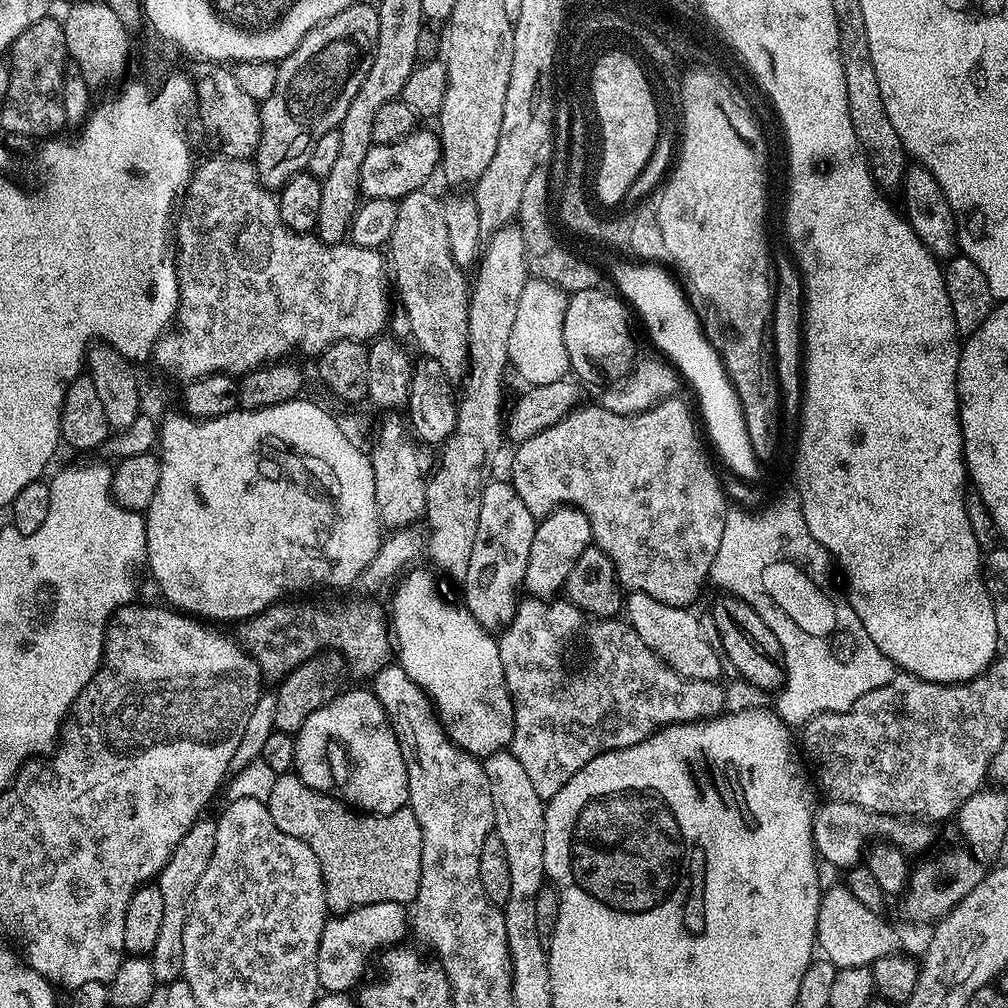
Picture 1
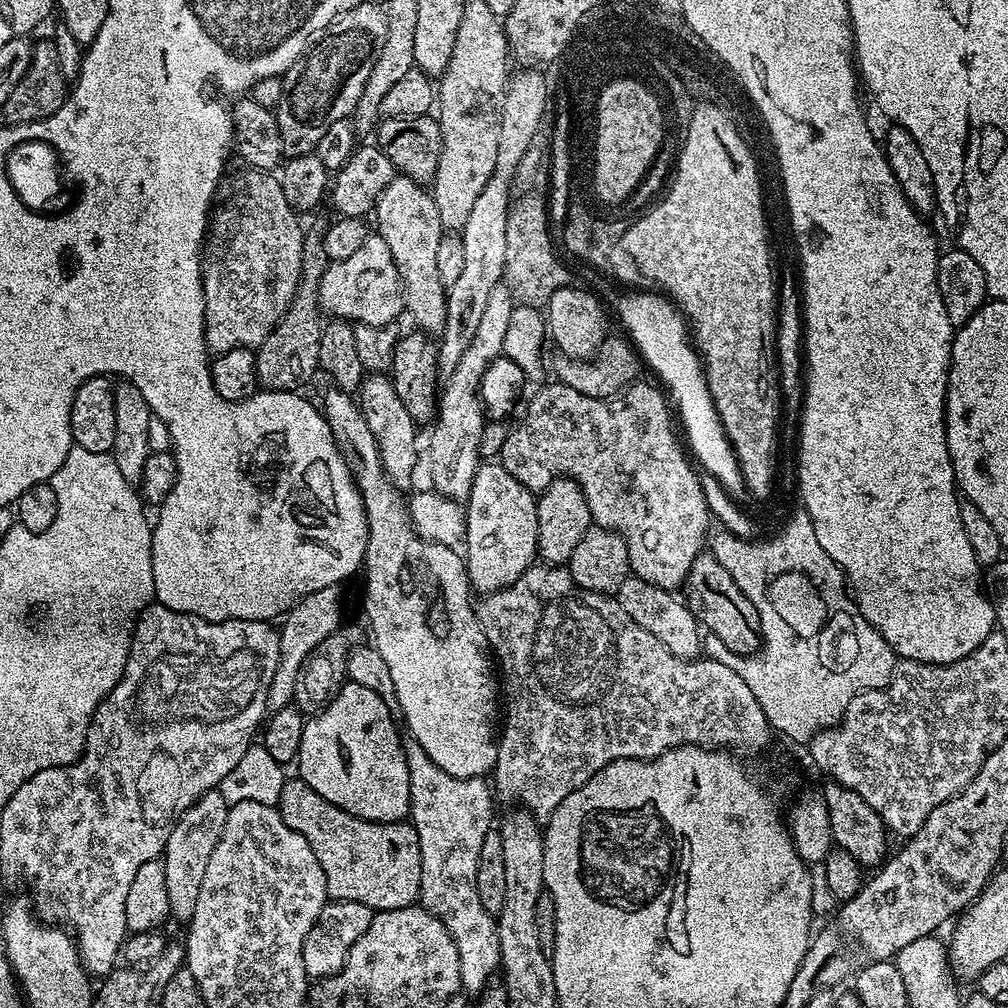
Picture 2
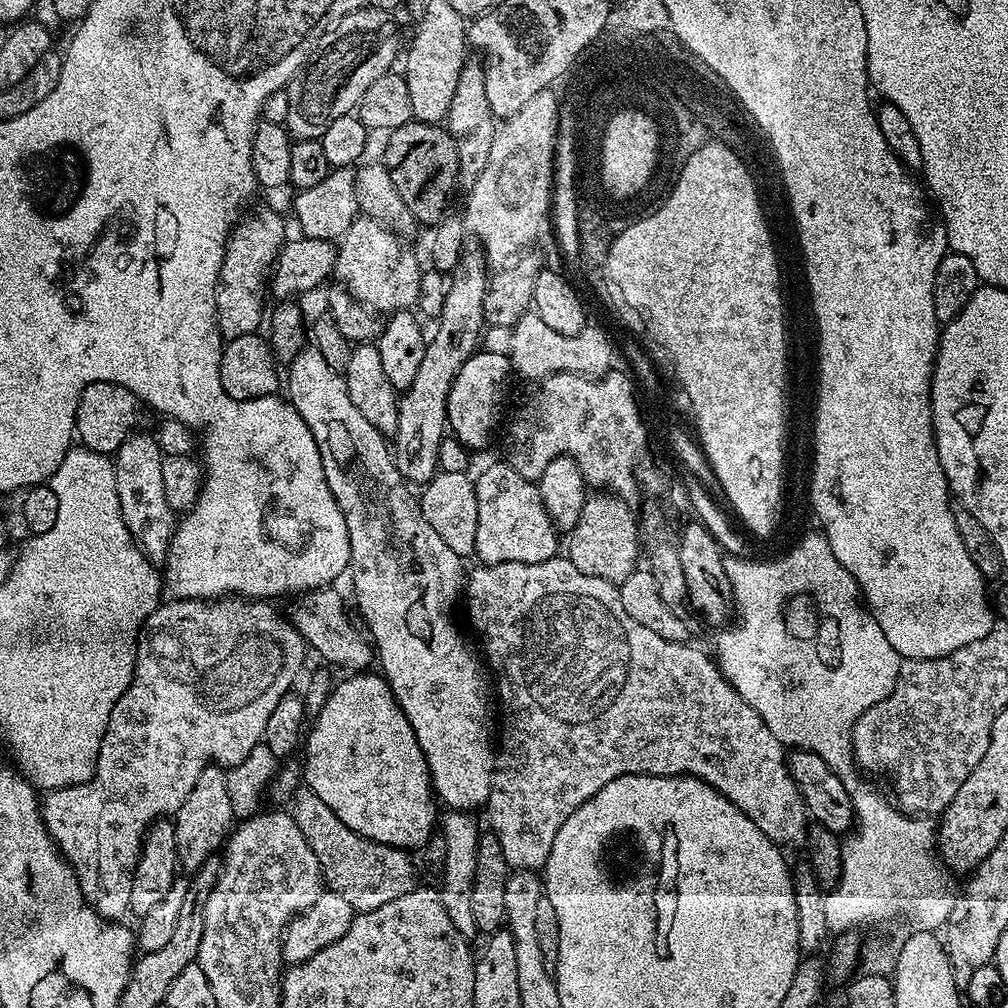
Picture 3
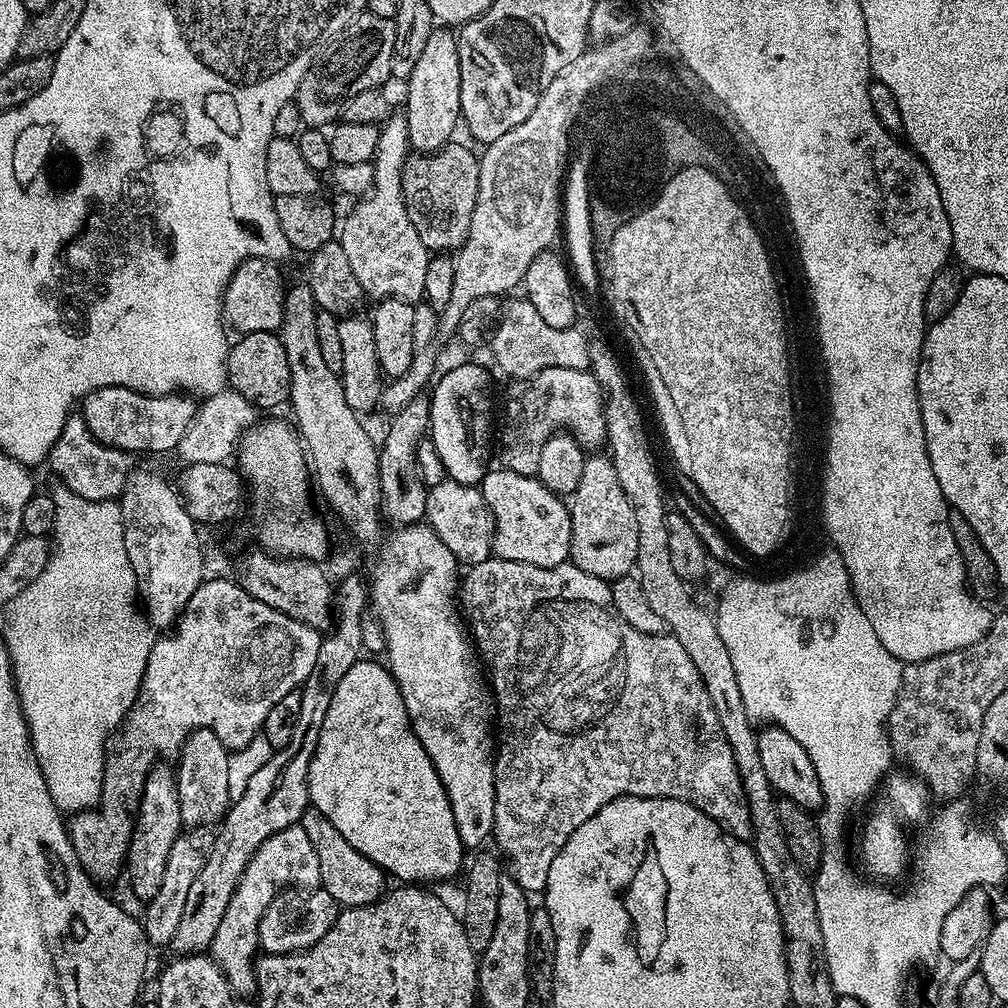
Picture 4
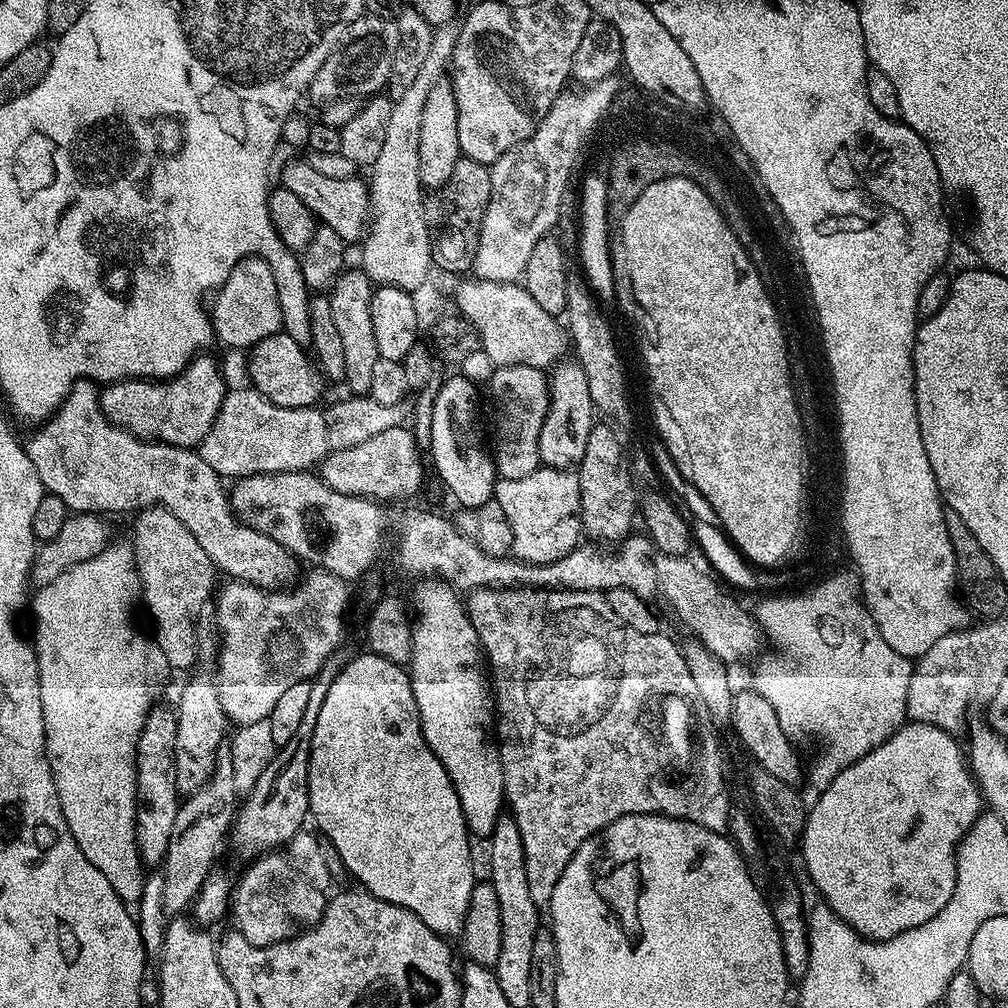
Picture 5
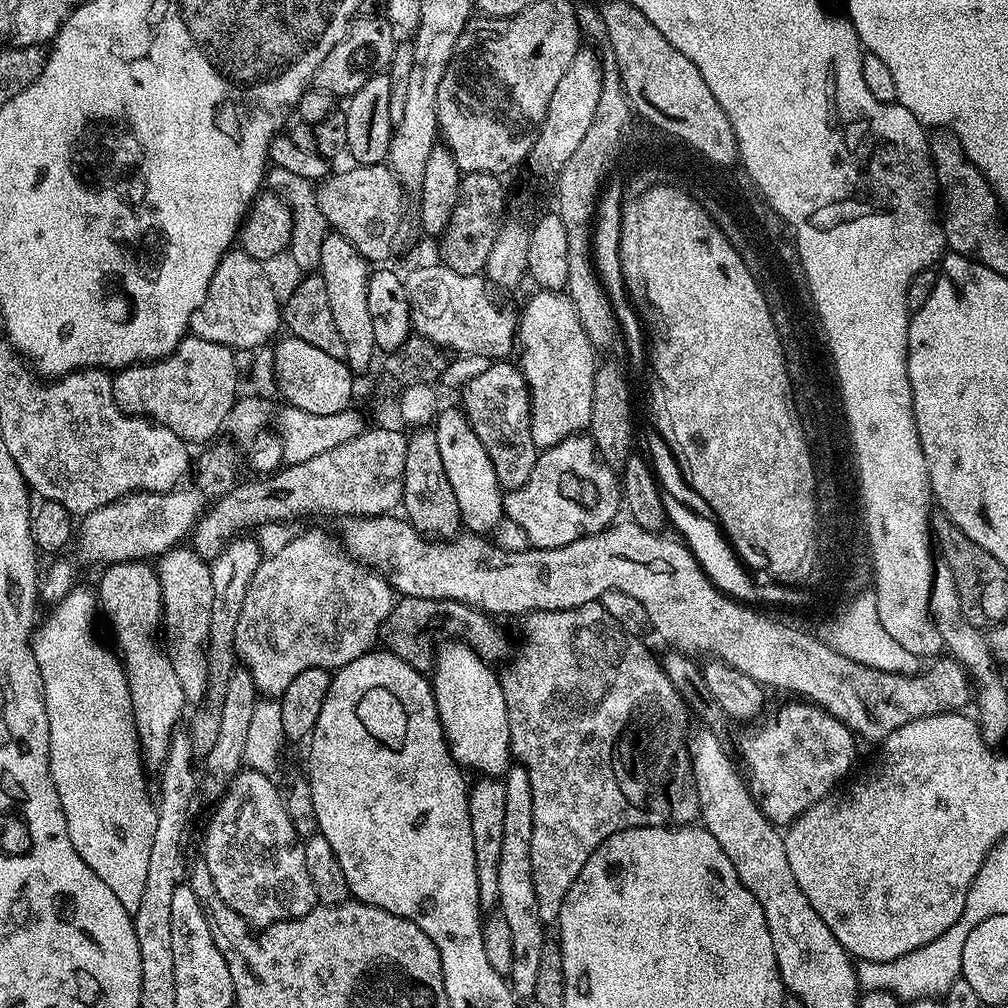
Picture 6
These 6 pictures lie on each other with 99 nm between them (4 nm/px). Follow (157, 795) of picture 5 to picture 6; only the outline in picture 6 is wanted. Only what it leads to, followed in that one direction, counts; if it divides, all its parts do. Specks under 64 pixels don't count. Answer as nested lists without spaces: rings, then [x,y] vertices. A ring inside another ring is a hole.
[[[127,560],[121,564],[110,564],[103,569],[104,572],[100,576],[100,588],[98,587],[98,608],[106,619],[112,623],[112,636],[116,639],[116,644],[114,643],[115,651],[118,653],[120,658],[120,663],[124,666],[124,673],[128,679],[128,689],[130,690],[130,702],[132,703],[132,721],[136,727],[136,737],[140,739],[140,754],[141,757],[149,769],[154,768],[154,770],[160,770],[164,763],[166,762],[167,754],[170,751],[171,738],[177,729],[181,727],[182,722],[180,722],[180,715],[184,712],[184,707],[186,707],[186,701],[184,699],[184,691],[182,690],[182,685],[178,683],[178,673],[174,670],[174,666],[170,658],[168,657],[165,645],[161,640],[162,632],[162,621],[164,619],[164,603],[162,602],[162,590],[160,589],[160,573],[155,567],[151,568],[151,563],[145,562],[143,560]]]

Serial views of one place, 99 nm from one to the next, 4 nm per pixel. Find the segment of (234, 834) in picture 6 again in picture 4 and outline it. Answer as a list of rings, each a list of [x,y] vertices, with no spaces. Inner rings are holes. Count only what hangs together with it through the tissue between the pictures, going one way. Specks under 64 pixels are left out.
[[[300,890],[278,892],[266,908],[266,914],[262,916],[261,949],[270,956],[281,956],[287,952],[305,952],[332,929],[341,910],[341,905],[336,903],[336,899],[323,890],[312,890],[307,894]]]

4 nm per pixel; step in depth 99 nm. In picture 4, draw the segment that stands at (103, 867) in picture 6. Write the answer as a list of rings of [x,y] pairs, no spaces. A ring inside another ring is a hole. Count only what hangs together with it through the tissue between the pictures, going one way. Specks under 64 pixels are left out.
[[[69,491],[68,508],[61,507],[56,513],[56,526],[54,529],[54,547],[52,555],[48,558],[46,570],[18,598],[8,601],[4,612],[4,636],[2,643],[8,648],[12,659],[12,675],[16,678],[16,689],[20,695],[20,705],[24,716],[28,719],[28,732],[32,735],[32,749],[44,771],[46,790],[50,790],[50,798],[54,798],[54,806],[61,813],[75,814],[86,812],[96,807],[100,802],[102,786],[104,785],[104,762],[106,749],[113,739],[114,733],[124,723],[124,718],[136,701],[140,692],[140,683],[146,674],[146,664],[150,658],[150,650],[158,639],[140,599],[140,587],[134,574],[134,566],[130,566],[130,557],[126,554],[126,538],[122,526],[122,510],[116,500],[87,500],[78,494]]]

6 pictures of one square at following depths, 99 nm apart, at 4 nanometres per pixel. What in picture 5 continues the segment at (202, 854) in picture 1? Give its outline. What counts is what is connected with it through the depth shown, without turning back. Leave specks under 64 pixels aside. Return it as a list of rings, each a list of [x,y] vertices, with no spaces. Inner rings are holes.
[[[200,678],[183,688],[175,714],[174,778],[177,793],[187,798],[206,786],[206,782],[214,774],[218,750],[225,747],[224,731],[230,728],[230,721],[222,710],[217,685],[206,678]]]

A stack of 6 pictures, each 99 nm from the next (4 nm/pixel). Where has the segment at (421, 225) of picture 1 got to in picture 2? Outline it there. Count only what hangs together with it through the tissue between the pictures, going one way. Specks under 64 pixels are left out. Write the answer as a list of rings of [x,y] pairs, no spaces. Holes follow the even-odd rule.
[[[395,175],[384,188],[384,193],[376,200],[375,216],[377,222],[380,223],[378,234],[386,242],[386,246],[390,246],[390,254],[394,258],[394,266],[398,266],[400,291],[404,297],[407,315],[412,315],[412,320],[416,323],[413,325],[425,334],[443,332],[448,298],[446,287],[439,280],[437,255],[439,242],[446,233],[442,226],[442,220],[438,218],[438,206],[434,206],[434,198],[431,191],[425,190],[419,183],[416,183],[406,175]]]

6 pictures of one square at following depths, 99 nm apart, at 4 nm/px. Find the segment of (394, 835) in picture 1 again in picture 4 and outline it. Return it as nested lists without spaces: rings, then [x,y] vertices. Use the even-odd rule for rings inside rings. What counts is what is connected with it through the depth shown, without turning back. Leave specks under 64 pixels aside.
[[[315,810],[305,812],[299,825],[310,837],[310,843],[314,846],[314,854],[318,854],[320,888],[329,892],[336,899],[337,904],[344,908],[366,906],[385,895],[386,873],[374,862],[370,862],[366,854],[358,854],[358,850],[354,850],[354,846],[350,846],[350,842],[346,842],[346,838],[342,838],[338,830],[334,830],[334,826],[322,813]]]

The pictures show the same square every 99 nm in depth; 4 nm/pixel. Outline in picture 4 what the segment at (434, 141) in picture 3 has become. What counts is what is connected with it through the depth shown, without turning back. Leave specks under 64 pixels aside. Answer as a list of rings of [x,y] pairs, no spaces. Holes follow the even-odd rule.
[[[449,142],[437,153],[409,155],[403,166],[402,186],[407,213],[422,244],[434,254],[459,251],[469,236],[470,219],[477,205],[480,159],[468,147]]]

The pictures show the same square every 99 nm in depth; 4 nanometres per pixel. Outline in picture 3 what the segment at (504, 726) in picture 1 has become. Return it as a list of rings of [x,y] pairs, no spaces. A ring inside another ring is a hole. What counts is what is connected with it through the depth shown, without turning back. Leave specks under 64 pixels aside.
[[[305,346],[287,368],[287,399],[296,407],[298,414],[302,414],[302,422],[310,426],[310,434],[314,434],[330,494],[334,494],[342,510],[342,518],[346,518],[346,530],[350,534],[352,592],[356,595],[356,604],[364,619],[363,627],[374,645],[378,664],[384,667],[382,675],[418,738],[419,748],[432,776],[433,791],[443,803],[448,804],[449,809],[472,812],[488,801],[496,750],[494,732],[492,736],[494,692],[490,687],[490,676],[481,657],[472,653],[452,613],[456,608],[456,599],[459,601],[462,596],[462,585],[466,580],[465,561],[454,554],[454,550],[438,538],[434,526],[426,522],[413,489],[396,468],[394,453],[385,433],[370,426],[370,422],[362,418],[358,406],[350,402],[350,390],[346,390],[344,373],[326,363],[322,350],[314,346]]]

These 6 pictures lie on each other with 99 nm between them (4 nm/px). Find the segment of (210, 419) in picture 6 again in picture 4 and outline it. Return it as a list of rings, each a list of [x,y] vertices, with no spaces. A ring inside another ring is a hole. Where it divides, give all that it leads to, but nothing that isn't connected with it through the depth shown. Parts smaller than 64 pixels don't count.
[[[123,384],[106,386],[94,390],[82,401],[82,415],[90,434],[98,442],[123,452],[139,454],[139,452],[175,453],[178,442],[182,442],[182,434],[190,430],[190,422],[194,418],[198,404],[187,394],[171,396],[147,396],[141,392],[130,390]]]

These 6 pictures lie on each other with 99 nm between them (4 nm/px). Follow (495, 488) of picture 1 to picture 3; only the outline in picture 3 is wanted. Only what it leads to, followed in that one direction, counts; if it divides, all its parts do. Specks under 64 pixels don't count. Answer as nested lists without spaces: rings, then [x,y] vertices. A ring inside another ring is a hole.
[[[506,462],[492,464],[479,477],[475,477],[478,500],[478,534],[474,534],[475,559],[480,564],[502,562],[546,562],[557,555],[558,533],[546,506],[542,506],[539,487],[533,481],[522,478]]]

